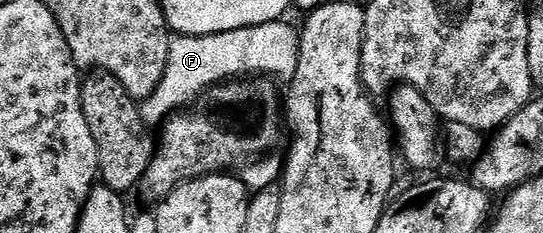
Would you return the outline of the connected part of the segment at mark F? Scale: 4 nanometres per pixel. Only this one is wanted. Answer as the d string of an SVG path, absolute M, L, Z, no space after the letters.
M283 20L208 36L172 35L165 74L157 90L142 101L143 121L149 126L162 125L172 114L194 105L212 86L236 78L263 77L290 82L298 61L299 32Z

